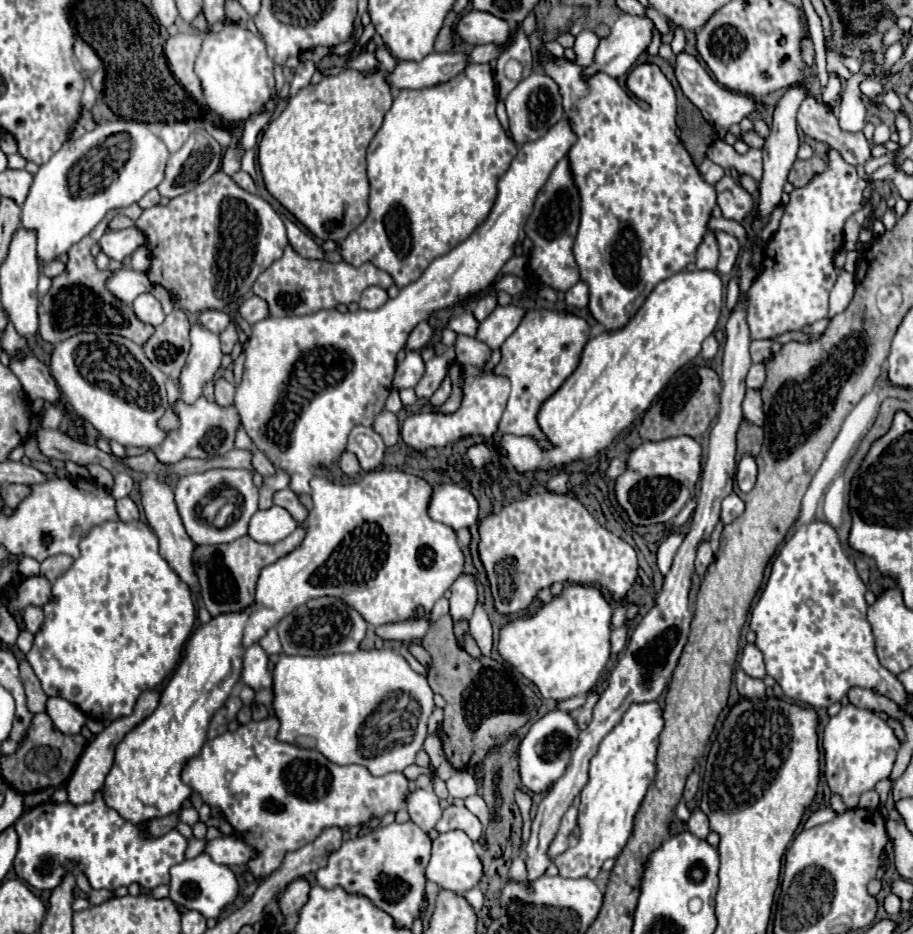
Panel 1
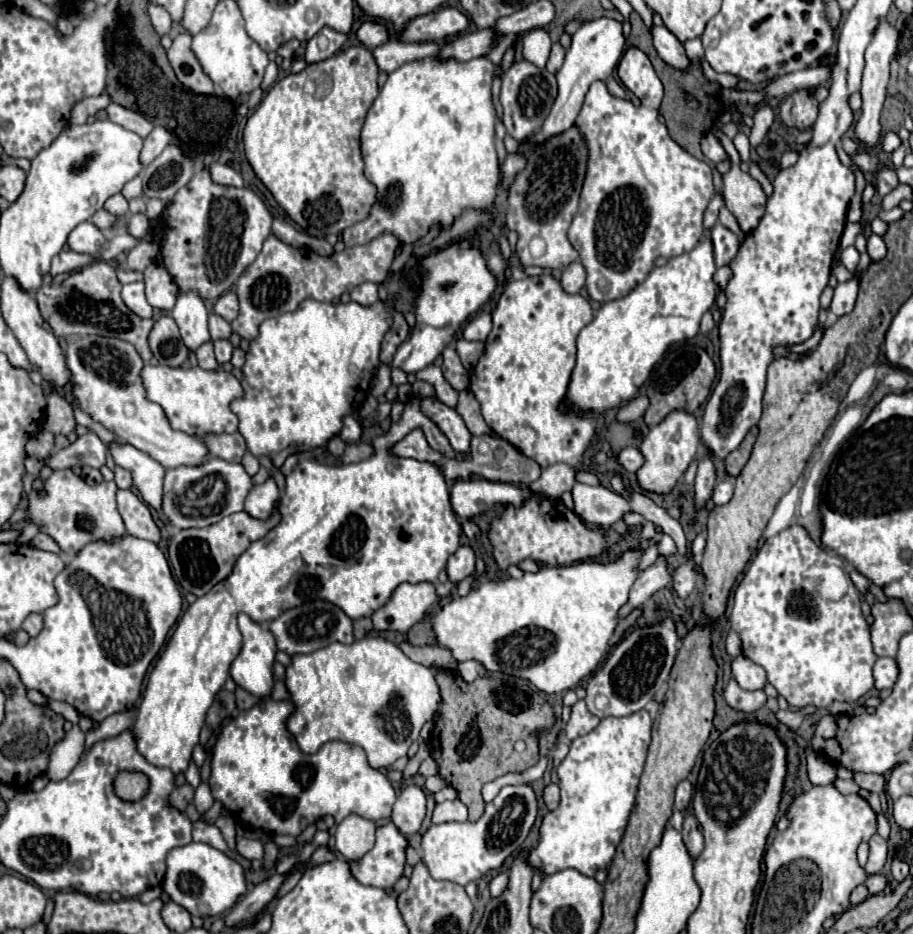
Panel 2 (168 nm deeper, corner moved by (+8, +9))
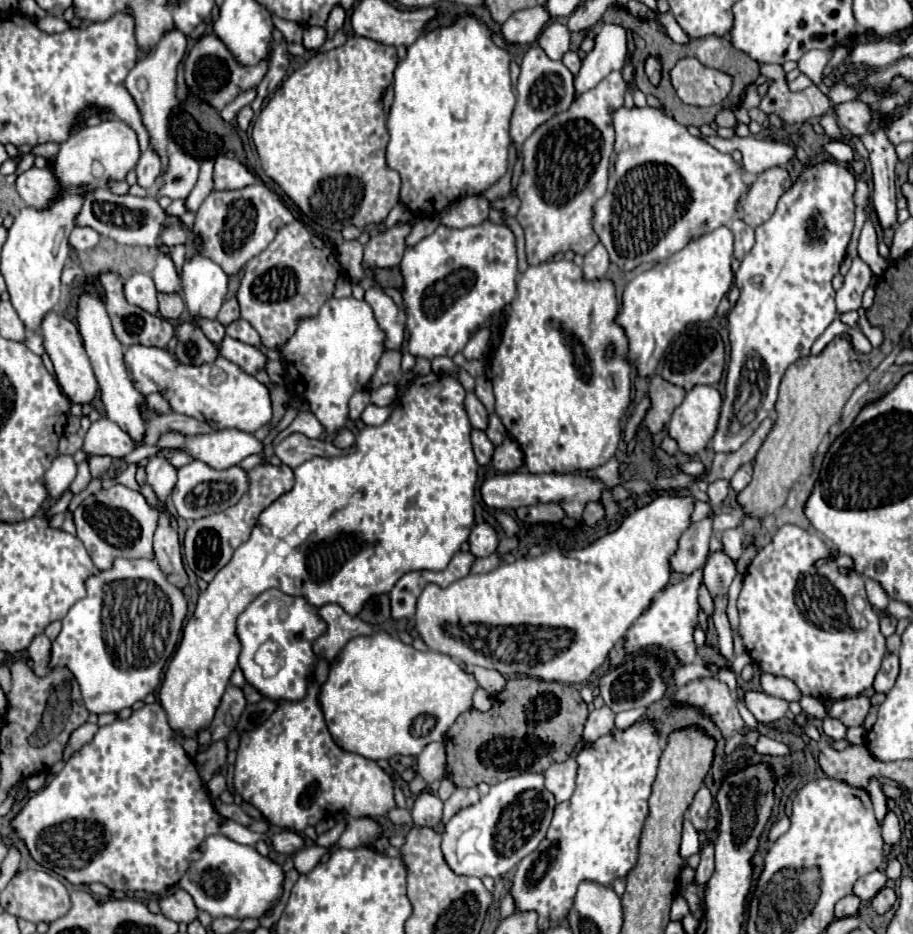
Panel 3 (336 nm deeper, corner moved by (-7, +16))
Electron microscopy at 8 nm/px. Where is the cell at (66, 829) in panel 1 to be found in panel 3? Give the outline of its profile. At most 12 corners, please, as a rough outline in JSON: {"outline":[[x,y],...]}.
{"outline":[[159,702],[101,726],[13,826],[73,886],[159,894],[215,810]]}

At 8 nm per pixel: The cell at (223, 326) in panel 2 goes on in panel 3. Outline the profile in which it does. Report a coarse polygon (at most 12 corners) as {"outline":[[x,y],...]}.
{"outline":[[235,320],[227,326],[227,336],[261,346],[261,338],[251,324]]}

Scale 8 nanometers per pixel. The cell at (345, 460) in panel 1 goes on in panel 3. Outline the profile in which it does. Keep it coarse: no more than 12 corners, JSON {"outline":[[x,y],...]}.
{"outline":[[341,428],[333,438],[337,448],[349,448],[355,442],[353,432]]}

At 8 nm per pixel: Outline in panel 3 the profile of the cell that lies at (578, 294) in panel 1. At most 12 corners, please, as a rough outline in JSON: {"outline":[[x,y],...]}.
{"outline":[[603,244],[585,254],[583,274],[587,280],[603,278],[609,254]]}

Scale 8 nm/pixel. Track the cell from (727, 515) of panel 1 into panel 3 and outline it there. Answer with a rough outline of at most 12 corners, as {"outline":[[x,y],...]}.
{"outline":[[747,462],[731,478],[735,492],[751,482],[753,464]]}

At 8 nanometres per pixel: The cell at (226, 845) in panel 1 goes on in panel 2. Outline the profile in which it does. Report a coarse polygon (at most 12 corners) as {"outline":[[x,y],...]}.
{"outline":[[236,839],[236,851],[246,859],[262,859],[262,843]]}

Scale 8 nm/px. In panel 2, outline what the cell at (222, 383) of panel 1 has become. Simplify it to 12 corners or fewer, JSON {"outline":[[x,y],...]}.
{"outline":[[212,343],[198,347],[198,365],[206,371],[218,371]]}

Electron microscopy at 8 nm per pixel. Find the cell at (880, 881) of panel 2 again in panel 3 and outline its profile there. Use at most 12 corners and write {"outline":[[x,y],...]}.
{"outline":[[881,872],[861,876],[853,894],[871,900],[885,886],[887,876]]}

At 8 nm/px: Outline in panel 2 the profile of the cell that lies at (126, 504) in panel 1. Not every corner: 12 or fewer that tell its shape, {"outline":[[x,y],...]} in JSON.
{"outline":[[118,491],[130,535],[160,541],[150,507],[134,491]]}

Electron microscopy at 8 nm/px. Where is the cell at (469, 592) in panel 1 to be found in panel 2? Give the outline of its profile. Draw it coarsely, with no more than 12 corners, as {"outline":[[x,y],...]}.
{"outline":[[460,547],[446,565],[458,585],[474,573],[474,551]]}

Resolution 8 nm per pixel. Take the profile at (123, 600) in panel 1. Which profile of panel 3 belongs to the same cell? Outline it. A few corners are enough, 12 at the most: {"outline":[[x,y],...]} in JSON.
{"outline":[[119,558],[63,618],[89,712],[159,686],[187,598],[157,560]]}

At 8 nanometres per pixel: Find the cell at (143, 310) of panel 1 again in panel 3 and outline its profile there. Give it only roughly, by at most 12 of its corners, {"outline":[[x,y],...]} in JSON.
{"outline":[[149,274],[127,278],[123,294],[149,314],[157,314],[157,290]]}

